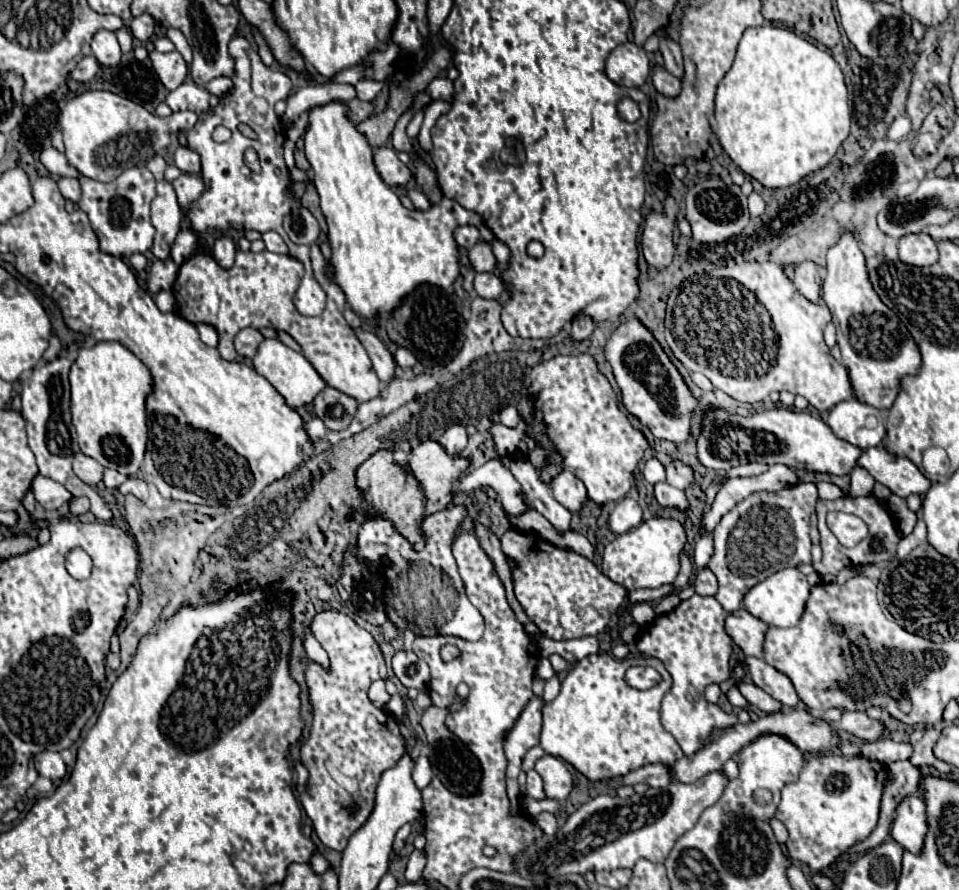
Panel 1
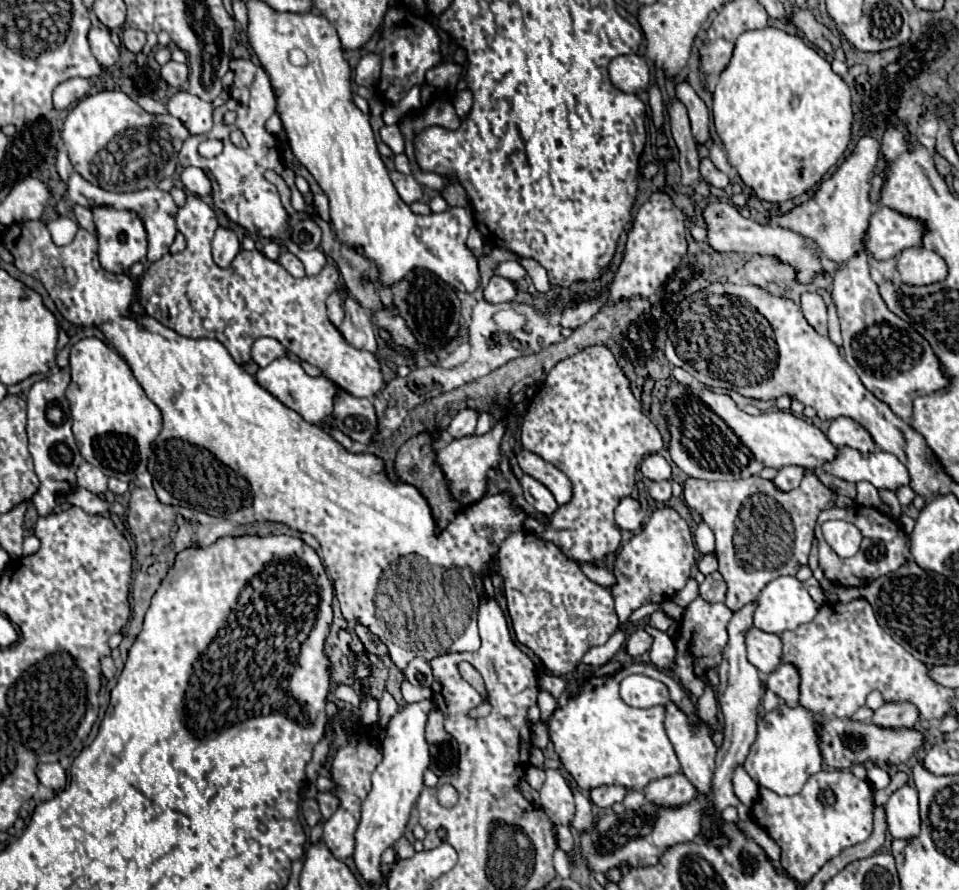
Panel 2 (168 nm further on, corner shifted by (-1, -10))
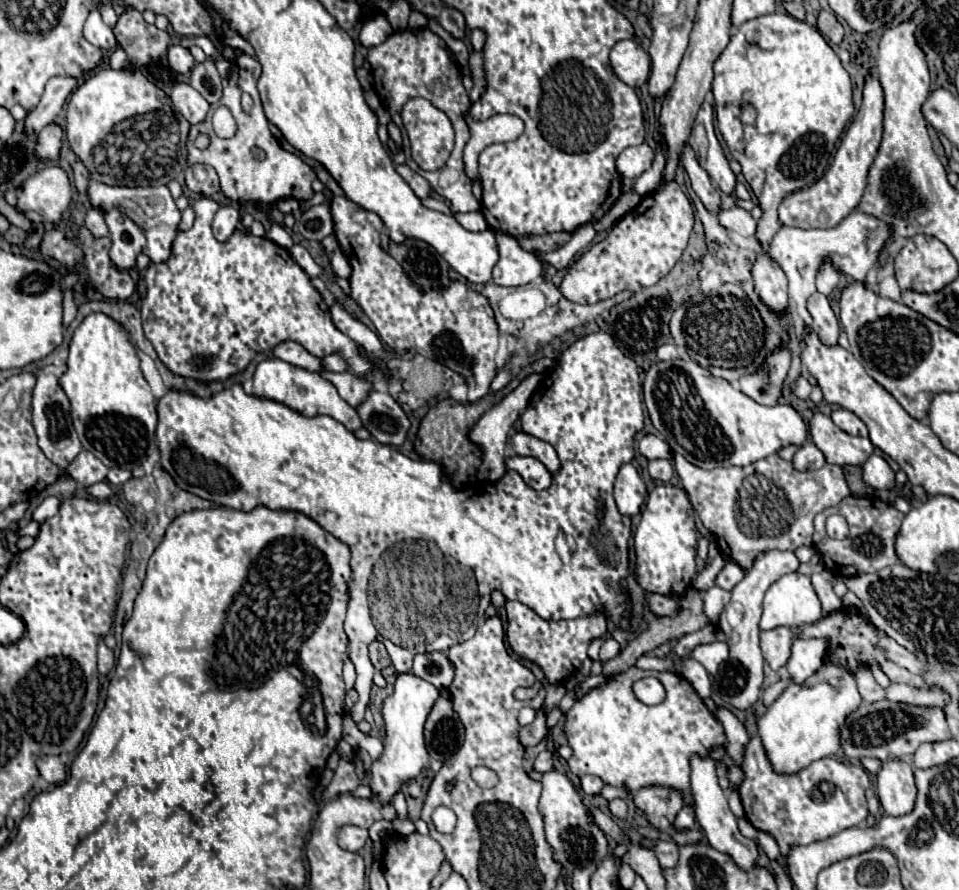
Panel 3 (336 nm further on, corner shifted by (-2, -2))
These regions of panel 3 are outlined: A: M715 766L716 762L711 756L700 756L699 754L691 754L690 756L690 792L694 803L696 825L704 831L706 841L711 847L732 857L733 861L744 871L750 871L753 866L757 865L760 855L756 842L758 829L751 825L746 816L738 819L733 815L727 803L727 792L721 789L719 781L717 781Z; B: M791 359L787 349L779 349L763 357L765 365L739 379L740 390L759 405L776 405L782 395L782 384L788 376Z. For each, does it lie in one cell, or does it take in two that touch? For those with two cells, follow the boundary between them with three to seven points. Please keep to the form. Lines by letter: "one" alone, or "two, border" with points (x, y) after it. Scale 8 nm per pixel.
A: two, border (738, 819), (736, 822), (738, 830), (744, 836), (755, 841)
B: one

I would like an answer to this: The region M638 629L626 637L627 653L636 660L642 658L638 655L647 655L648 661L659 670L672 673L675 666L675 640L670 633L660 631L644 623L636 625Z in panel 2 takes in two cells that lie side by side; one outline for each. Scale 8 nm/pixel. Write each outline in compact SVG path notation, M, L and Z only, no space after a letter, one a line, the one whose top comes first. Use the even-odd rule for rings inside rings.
M644 623L643 629L654 639L647 655L647 658L650 657L648 661L659 670L672 673L676 656L675 640L671 638L670 633L652 628L650 624Z
M638 624L636 627L638 627L638 629L636 629L632 635L628 633L625 647L630 657L634 657L638 660L642 658L638 657L638 655L642 655L642 653L644 653L644 656L648 655L654 639L651 638L651 635L649 635L645 629L643 629L642 624Z

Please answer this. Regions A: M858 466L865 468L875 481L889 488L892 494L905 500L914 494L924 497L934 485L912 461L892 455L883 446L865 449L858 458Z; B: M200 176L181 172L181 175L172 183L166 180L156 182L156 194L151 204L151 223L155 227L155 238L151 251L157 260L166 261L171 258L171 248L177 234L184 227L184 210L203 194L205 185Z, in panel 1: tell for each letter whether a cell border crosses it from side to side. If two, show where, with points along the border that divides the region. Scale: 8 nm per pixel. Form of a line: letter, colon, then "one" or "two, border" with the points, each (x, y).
A: one
B: two, border (172, 183), (178, 204), (183, 210)

